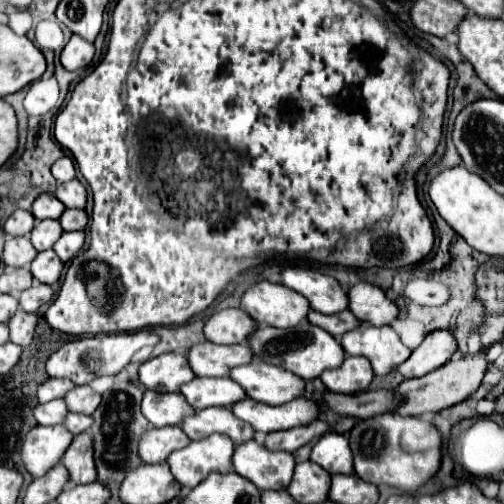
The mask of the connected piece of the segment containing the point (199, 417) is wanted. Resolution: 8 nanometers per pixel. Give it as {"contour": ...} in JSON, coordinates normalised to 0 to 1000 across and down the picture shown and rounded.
{"contour":[[[405,810],[369,825],[357,841],[373,869],[405,869],[421,857],[437,857],[460,869],[464,881],[476,881],[504,865],[500,845],[472,833],[452,810]]]}

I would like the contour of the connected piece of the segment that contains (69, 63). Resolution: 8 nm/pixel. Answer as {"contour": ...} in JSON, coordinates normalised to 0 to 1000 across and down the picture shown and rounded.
{"contour":[[[147,67],[147,71],[139,75],[139,83],[127,91],[123,111],[119,111],[123,131],[127,131],[131,139],[139,139],[139,143],[175,131],[175,127],[183,123],[183,115],[187,115],[187,87],[167,83],[167,75],[159,75],[159,71],[151,71],[151,67]]]}

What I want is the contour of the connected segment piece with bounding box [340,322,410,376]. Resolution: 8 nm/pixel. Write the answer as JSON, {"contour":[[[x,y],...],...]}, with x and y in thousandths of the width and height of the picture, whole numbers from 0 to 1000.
{"contour":[[[718,639],[710,651],[675,671],[679,690],[694,706],[722,706],[734,714],[746,746],[762,746],[798,722],[813,694],[794,679],[778,647],[738,647]]]}

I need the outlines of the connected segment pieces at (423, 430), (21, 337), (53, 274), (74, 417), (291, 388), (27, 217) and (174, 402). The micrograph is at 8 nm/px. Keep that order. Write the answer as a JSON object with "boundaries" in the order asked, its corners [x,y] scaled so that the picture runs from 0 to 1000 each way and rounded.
{"boundaries":[[[[754,821],[714,833],[694,853],[690,873],[706,940],[746,964],[770,960],[802,976],[821,976],[873,929],[873,857],[853,837],[817,825]]],[[[32,615],[24,623],[24,631],[16,635],[20,675],[36,687],[56,687],[63,679],[63,667],[67,667],[67,647],[71,647],[71,623]]],[[[87,496],[87,500],[75,500],[71,512],[63,516],[60,524],[60,540],[71,556],[87,560],[87,563],[111,563],[115,552],[119,552],[119,540],[123,540],[127,524],[123,516],[111,508],[107,496]]],[[[135,821],[127,829],[127,849],[139,853],[143,861],[159,861],[171,857],[175,845],[183,845],[183,829],[171,821]]],[[[504,710],[484,726],[468,726],[456,734],[456,750],[472,758],[492,790],[524,802],[563,802],[603,774],[603,754],[556,734],[552,726],[532,726],[528,718]]],[[[28,417],[8,440],[8,460],[20,468],[56,468],[63,460],[71,433],[56,417]]],[[[290,774],[282,794],[282,821],[310,849],[349,845],[357,841],[357,829],[365,829],[365,821],[381,821],[381,806],[373,806],[361,782]]]]}

